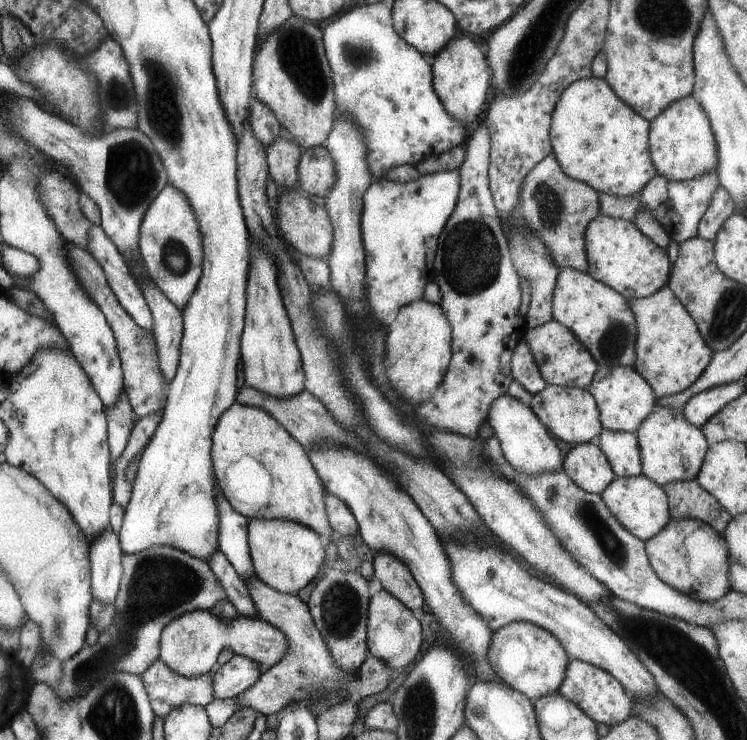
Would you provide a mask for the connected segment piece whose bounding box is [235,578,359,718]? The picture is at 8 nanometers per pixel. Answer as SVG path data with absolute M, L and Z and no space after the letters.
M257 578L251 580L247 584L247 588L253 598L253 604L257 606L259 620L269 622L271 626L279 628L287 636L289 650L281 662L271 666L267 672L261 672L261 676L245 692L241 692L235 698L235 702L237 702L235 712L243 710L243 708L253 708L257 714L267 716L273 712L279 714L289 704L303 704L311 710L311 714L315 718L319 718L329 708L335 708L341 702L345 702L347 698L351 698L349 682L353 682L359 676L359 670L347 672L335 662L335 658L331 656L331 650L327 648L321 632L317 630L317 626L311 618L307 604L299 602L297 594L281 594L273 588L267 588Z

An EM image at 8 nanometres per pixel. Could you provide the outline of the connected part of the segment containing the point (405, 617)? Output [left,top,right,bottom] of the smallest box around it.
[367,590,421,670]

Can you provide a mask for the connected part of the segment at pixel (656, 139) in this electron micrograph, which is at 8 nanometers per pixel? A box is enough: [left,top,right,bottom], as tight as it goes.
[649,96,717,180]

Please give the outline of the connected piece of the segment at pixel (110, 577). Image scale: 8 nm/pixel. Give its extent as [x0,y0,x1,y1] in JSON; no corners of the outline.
[91,530,123,604]

